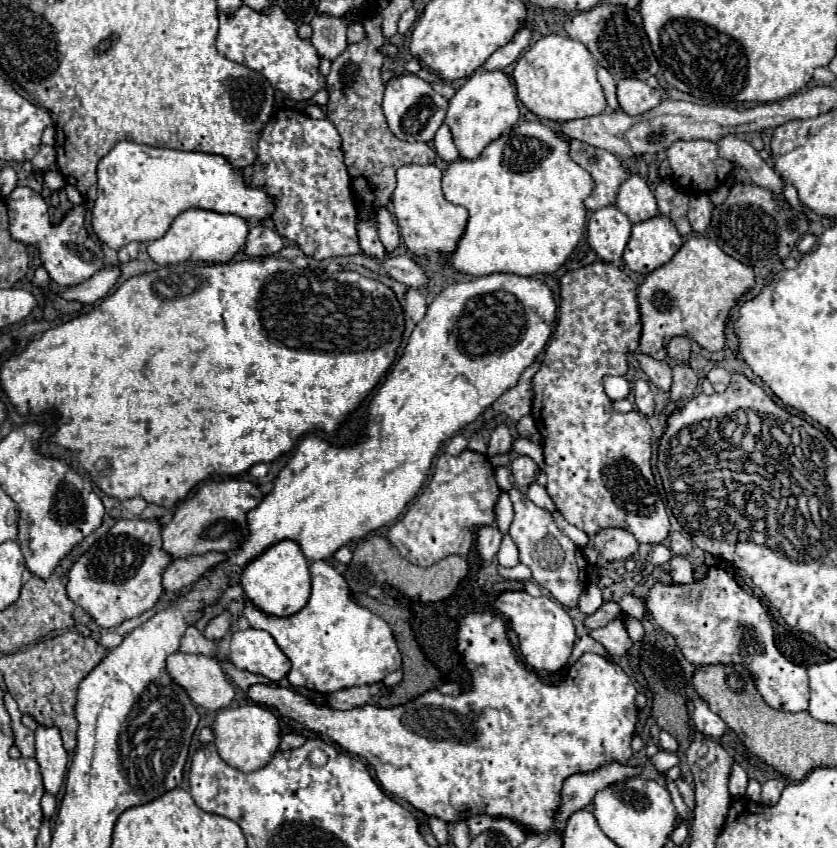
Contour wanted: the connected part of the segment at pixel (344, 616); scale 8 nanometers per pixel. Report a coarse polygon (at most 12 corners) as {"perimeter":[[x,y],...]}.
{"perimeter":[[312,562],[292,616],[244,602],[292,660],[290,686],[382,682],[402,658],[390,626]]}

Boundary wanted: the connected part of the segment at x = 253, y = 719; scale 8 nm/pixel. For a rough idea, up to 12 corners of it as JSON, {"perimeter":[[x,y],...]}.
{"perimeter":[[250,703],[218,712],[224,762],[252,772],[278,752],[280,720]]}

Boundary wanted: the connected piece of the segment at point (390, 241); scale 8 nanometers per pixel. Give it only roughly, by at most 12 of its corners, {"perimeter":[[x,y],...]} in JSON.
{"perimeter":[[386,208],[376,212],[378,236],[386,252],[398,248],[400,232]]}

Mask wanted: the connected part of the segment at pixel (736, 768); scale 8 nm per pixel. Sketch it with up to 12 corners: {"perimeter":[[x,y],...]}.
{"perimeter":[[732,764],[730,794],[744,796],[748,776],[740,764]]}

